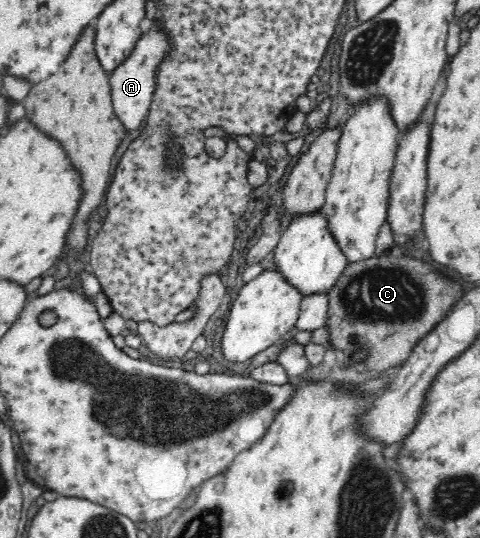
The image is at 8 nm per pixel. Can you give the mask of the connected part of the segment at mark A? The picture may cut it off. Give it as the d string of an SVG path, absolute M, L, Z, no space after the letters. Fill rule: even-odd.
M156 26L143 35L136 44L132 54L114 71L108 73L108 85L110 86L112 107L119 121L124 127L125 134L132 129L138 129L144 117L148 115L148 107L152 103L154 95L154 83L156 83L156 69L161 65L163 58L169 51L168 40Z

